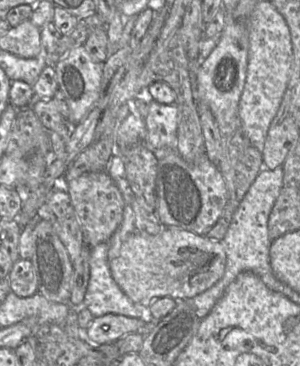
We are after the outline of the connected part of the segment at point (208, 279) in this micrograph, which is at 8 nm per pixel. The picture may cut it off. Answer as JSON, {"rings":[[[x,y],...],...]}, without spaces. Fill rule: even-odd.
{"rings":[[[163,227],[157,235],[135,231],[119,247],[118,255],[109,262],[110,271],[117,285],[135,304],[148,309],[151,303],[161,297],[175,300],[191,299],[211,288],[218,282],[226,266],[226,253],[221,242],[212,241],[205,235],[179,227]]]}

